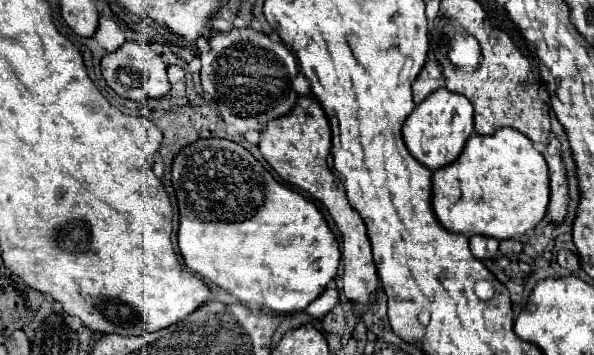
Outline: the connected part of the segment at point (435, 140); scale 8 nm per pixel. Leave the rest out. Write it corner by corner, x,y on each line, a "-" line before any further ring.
439,87
425,99
421,105
413,109
409,119
403,125
403,141
409,149
409,153
429,167
431,171
451,163
455,157
459,157
465,141
473,133
473,105
469,99
465,99
459,93
453,93
445,87

